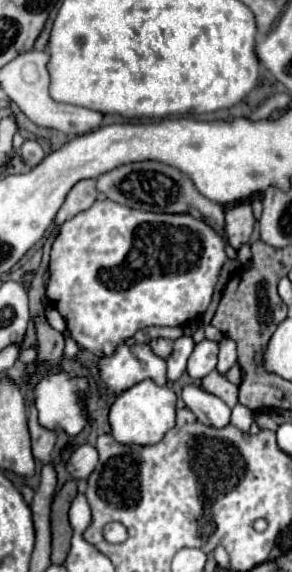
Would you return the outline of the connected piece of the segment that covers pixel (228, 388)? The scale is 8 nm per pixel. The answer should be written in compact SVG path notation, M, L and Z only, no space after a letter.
M216 370L210 372L210 374L202 380L202 388L204 388L206 392L210 392L210 394L222 398L230 408L234 408L236 402L238 402L238 390L240 390L240 388L238 388L236 384L232 384L228 378L220 376Z

